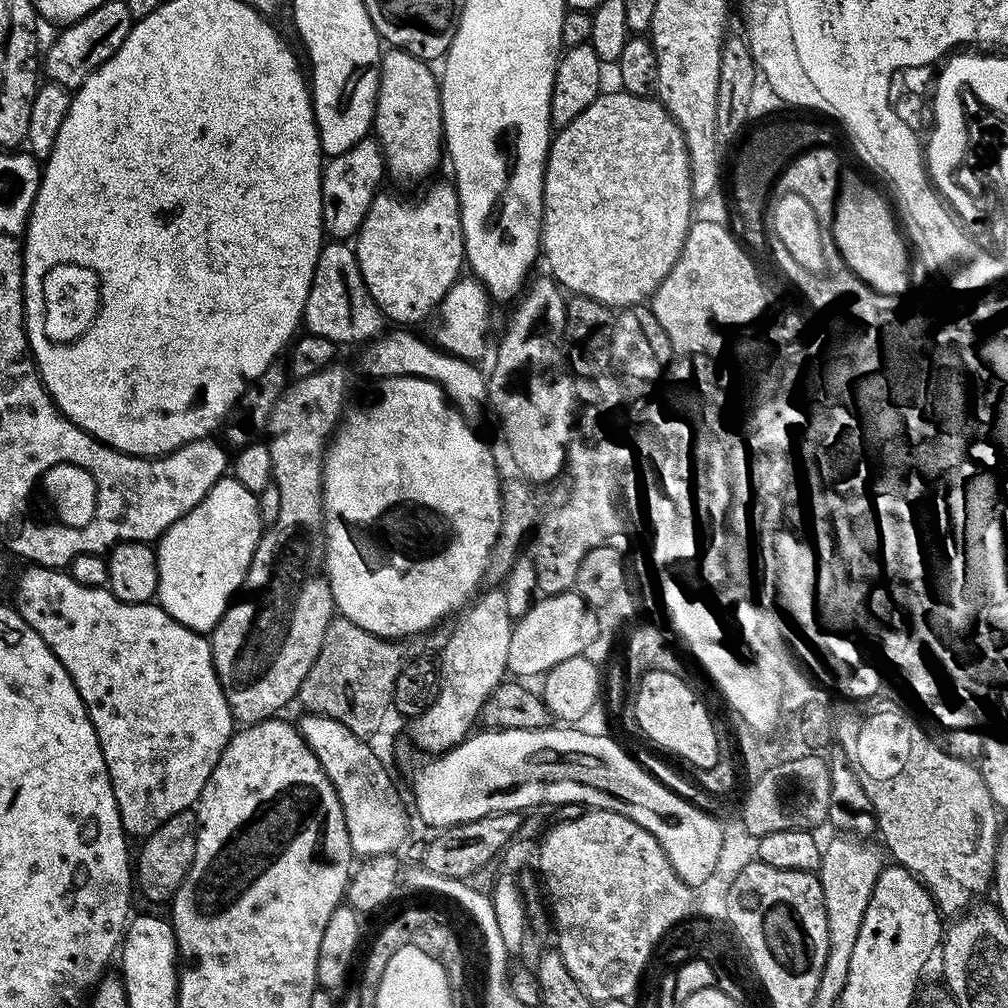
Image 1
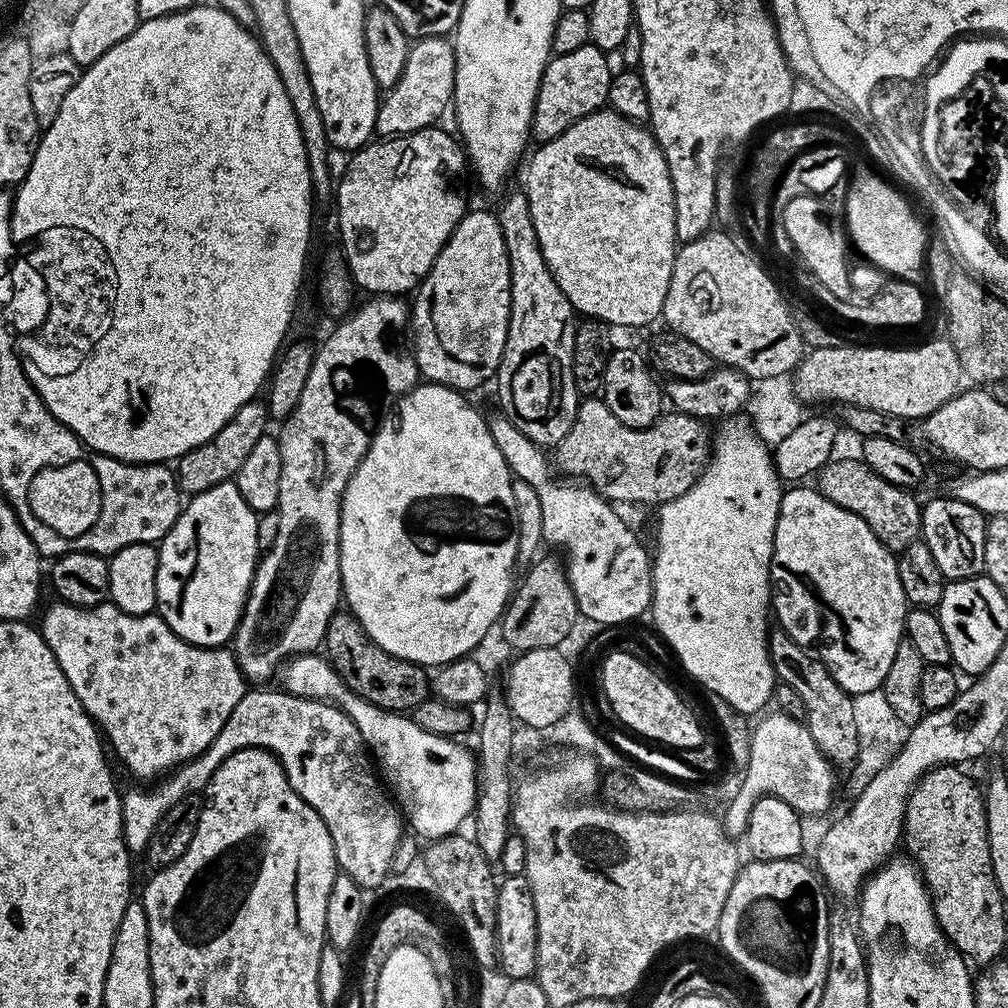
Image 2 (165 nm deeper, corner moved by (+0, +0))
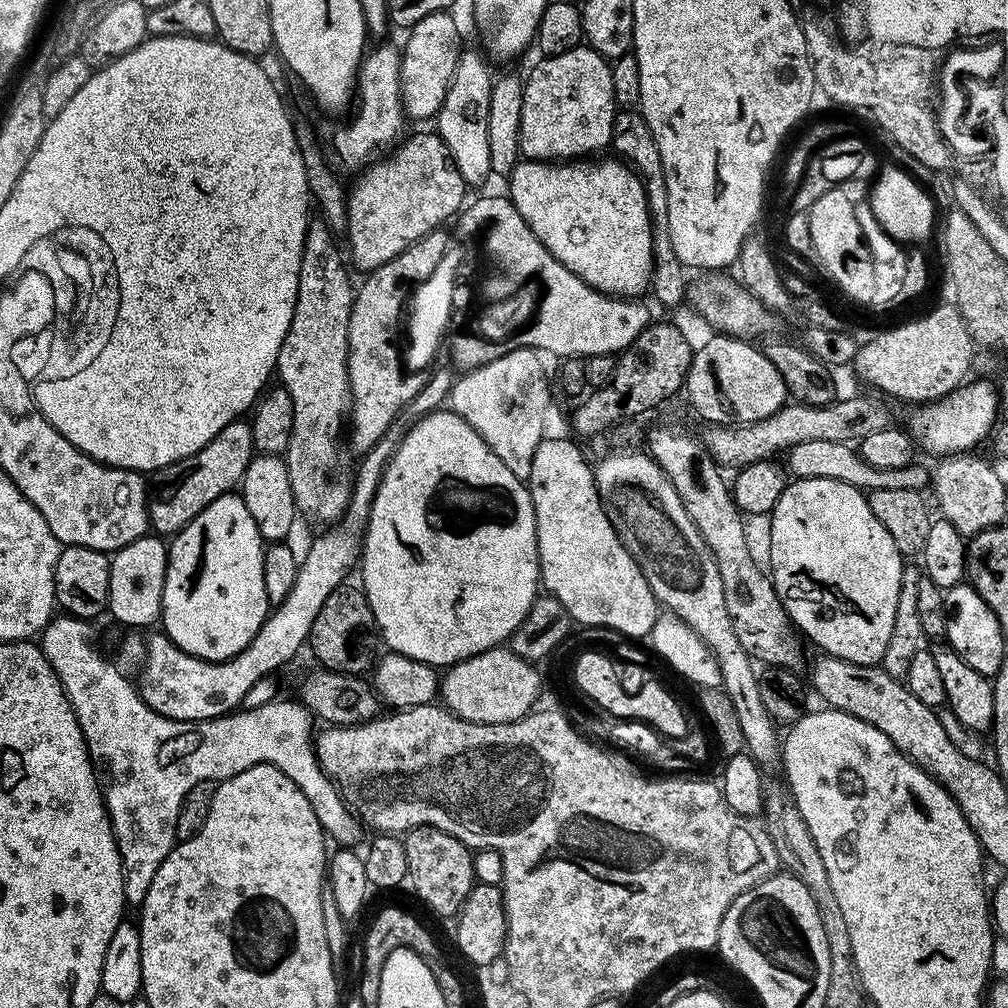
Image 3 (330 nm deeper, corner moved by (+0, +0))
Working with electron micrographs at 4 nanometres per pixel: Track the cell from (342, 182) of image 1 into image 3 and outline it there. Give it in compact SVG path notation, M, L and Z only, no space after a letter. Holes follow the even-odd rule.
M451 11L426 14L407 29L408 41L402 44L400 54L400 97L404 103L404 111L416 120L430 121L437 115L450 90L455 68L459 64L462 44L460 44L460 28L452 17Z

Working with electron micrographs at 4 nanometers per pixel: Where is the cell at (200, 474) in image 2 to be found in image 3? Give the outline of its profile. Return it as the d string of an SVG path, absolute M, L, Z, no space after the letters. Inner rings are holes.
M247 419L231 420L200 452L190 454L165 468L157 468L151 473L148 485L148 522L153 533L168 538L182 531L186 525L214 498L229 495L239 485L240 479L246 474L246 466L256 452L252 425Z

